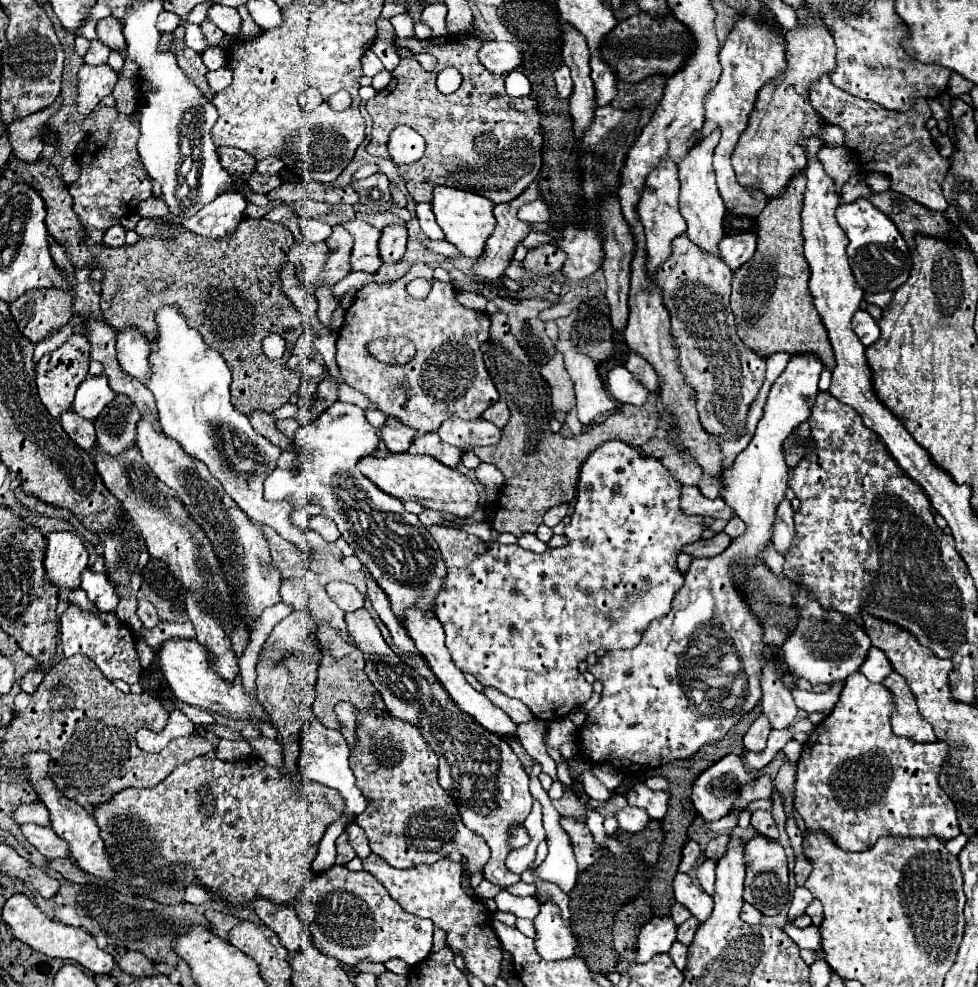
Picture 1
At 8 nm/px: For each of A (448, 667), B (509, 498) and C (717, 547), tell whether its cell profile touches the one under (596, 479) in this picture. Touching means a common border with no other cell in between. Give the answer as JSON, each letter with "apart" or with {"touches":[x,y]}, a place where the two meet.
{"A":{"touches":[446,644]},"B":{"touches":[592,452]},"C":{"touches":[690,543]}}

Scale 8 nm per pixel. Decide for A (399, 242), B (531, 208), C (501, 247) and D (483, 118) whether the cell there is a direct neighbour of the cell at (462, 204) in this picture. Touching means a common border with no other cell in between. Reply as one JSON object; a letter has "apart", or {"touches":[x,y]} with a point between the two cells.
{"A":"apart","B":"apart","C":{"touches":[492,232]},"D":{"touches":[463,189]}}

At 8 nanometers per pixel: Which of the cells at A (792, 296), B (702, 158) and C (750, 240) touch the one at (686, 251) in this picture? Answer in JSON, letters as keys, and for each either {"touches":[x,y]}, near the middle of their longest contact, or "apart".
{"A":{"touches":[735,324]},"B":{"touches":[698,247]},"C":{"touches":[727,265]}}

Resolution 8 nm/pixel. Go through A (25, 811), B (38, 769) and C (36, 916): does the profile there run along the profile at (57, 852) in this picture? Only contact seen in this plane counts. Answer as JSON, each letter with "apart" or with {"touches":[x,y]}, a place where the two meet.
{"A":{"touches":[35,823]},"B":{"touches":[62,838]},"C":"apart"}

